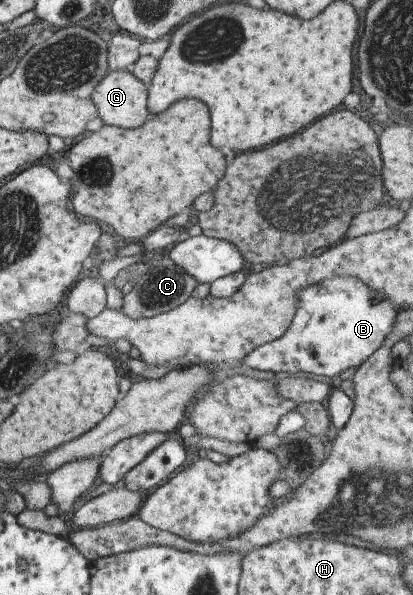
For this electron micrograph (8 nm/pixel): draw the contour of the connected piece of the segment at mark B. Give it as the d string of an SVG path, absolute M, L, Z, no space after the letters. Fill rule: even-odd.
M325 279L300 291L292 321L283 336L254 348L244 358L244 364L255 370L305 372L331 378L369 358L394 329L396 314L388 300L375 301L372 290L357 279Z

